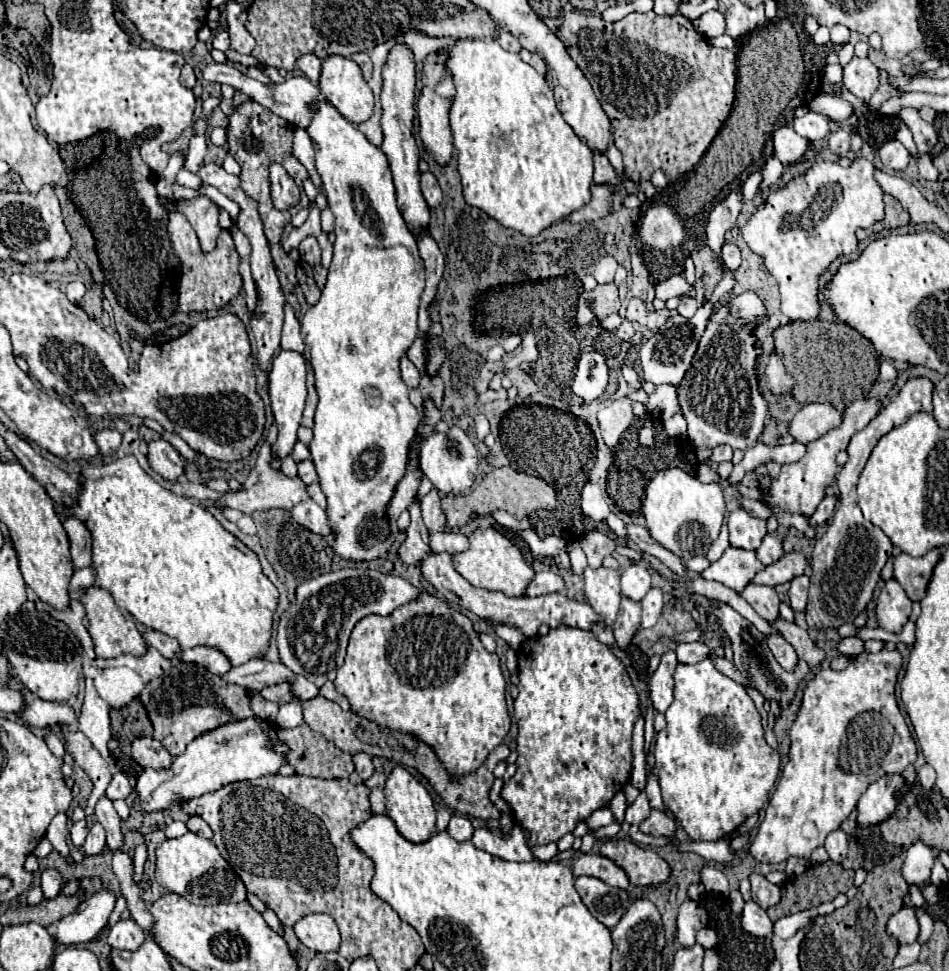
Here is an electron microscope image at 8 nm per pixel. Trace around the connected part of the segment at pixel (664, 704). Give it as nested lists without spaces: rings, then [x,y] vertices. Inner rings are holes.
[[[668,651],[668,653],[662,655],[660,667],[652,675],[652,681],[650,681],[650,697],[652,697],[654,709],[658,713],[666,713],[666,709],[672,703],[672,673],[674,673],[676,665],[678,665],[676,653],[674,651]]]

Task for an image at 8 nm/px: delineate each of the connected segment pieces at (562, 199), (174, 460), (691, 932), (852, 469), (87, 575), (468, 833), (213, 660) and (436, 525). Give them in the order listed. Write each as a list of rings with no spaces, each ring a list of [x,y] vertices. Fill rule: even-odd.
[[[456,39],[450,47],[444,47],[444,53],[446,53],[444,65],[452,73],[454,87],[456,87],[456,95],[452,97],[452,105],[450,105],[450,127],[452,127],[454,147],[458,151],[458,173],[462,177],[462,189],[464,189],[466,203],[472,203],[472,207],[480,207],[490,219],[496,219],[496,223],[500,223],[502,227],[518,231],[524,237],[536,237],[540,235],[540,231],[556,225],[558,221],[570,217],[574,211],[584,207],[592,197],[590,185],[592,185],[592,175],[594,175],[594,155],[580,141],[580,137],[572,131],[572,127],[562,119],[562,113],[558,111],[554,103],[552,89],[546,83],[544,75],[536,73],[534,67],[524,63],[518,53],[504,51],[500,43],[496,43],[496,39]]]
[[[166,439],[148,443],[148,463],[160,477],[172,483],[178,483],[186,471],[182,455]]]
[[[684,901],[678,913],[678,943],[680,947],[692,947],[696,943],[696,933],[708,921],[706,911],[696,901]]]
[[[908,379],[900,393],[870,421],[870,425],[850,439],[850,445],[846,449],[848,461],[836,481],[840,489],[840,505],[832,517],[832,523],[828,525],[828,531],[816,541],[812,551],[810,597],[806,607],[806,623],[810,629],[838,629],[840,625],[854,621],[872,601],[880,571],[892,555],[892,543],[878,527],[862,517],[856,497],[856,485],[878,439],[892,427],[902,425],[912,413],[918,411],[932,411],[932,381],[928,379]]]
[[[84,567],[84,569],[74,571],[74,575],[72,575],[70,583],[68,583],[68,591],[86,589],[86,587],[90,587],[90,585],[94,585],[94,571],[88,569],[88,567]]]
[[[454,813],[452,815],[452,819],[450,819],[450,823],[448,823],[448,829],[446,829],[456,841],[468,841],[468,839],[472,839],[472,833],[474,833],[474,827],[472,827],[472,823],[470,823],[470,819],[464,815],[460,815],[460,813]]]
[[[192,647],[186,651],[180,651],[180,657],[182,661],[202,665],[216,675],[226,675],[232,669],[232,663],[228,663],[228,657],[216,647]]]
[[[432,489],[426,497],[422,497],[422,517],[424,517],[424,525],[430,533],[450,531],[448,527],[444,527],[446,519],[444,519],[444,511],[440,507],[440,495],[436,489]]]

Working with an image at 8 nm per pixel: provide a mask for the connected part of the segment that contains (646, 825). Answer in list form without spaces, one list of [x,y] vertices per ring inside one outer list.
[[[652,809],[648,819],[640,823],[640,831],[654,837],[668,837],[670,841],[676,841],[676,821],[666,811]]]

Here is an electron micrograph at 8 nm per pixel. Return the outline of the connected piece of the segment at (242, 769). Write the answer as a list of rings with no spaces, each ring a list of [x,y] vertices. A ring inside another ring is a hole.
[[[244,719],[236,723],[226,723],[214,731],[208,731],[200,737],[196,737],[182,755],[172,759],[172,767],[164,771],[156,769],[144,769],[136,783],[136,795],[140,803],[140,811],[154,813],[154,811],[166,811],[172,805],[178,805],[188,799],[202,797],[204,793],[218,791],[220,787],[236,781],[246,779],[258,779],[262,775],[278,773],[278,769],[286,763],[284,743],[276,741],[276,735],[264,733],[264,725],[270,725],[266,721],[256,719]],[[266,743],[274,743],[274,749],[266,749]]]

